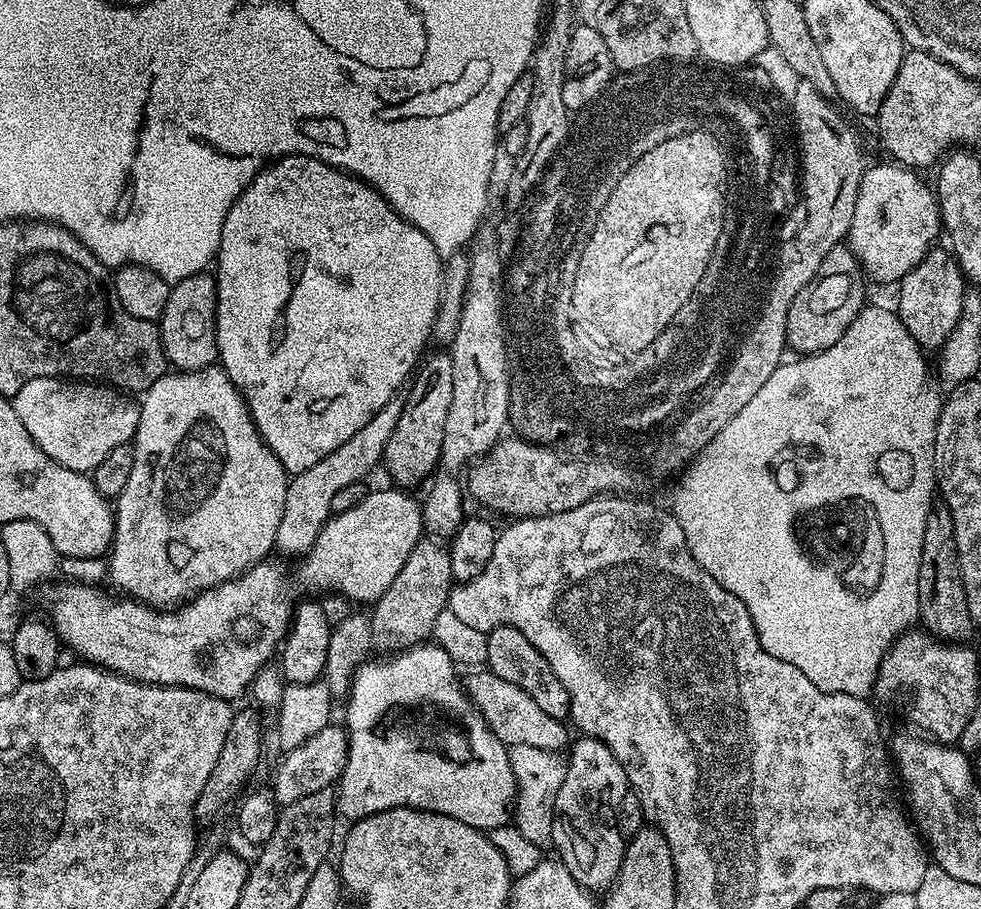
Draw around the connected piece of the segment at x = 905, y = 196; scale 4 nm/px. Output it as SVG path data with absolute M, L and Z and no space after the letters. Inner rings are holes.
M896 162L887 163L864 169L846 247L856 256L857 264L869 281L895 285L934 247L942 225L935 191L929 185L927 188L913 169Z

